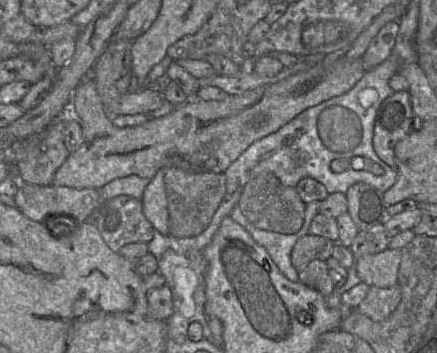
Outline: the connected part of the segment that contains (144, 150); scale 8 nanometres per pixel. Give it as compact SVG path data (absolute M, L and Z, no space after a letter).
M361 58L336 67L324 67L321 63L317 63L279 82L262 85L239 95L229 95L225 100L190 99L165 116L149 118L141 125L125 128L116 127L112 123L112 116L106 112L94 80L87 77L73 92L70 109L71 115L80 122L83 143L77 151L69 154L56 171L52 185L76 189L101 189L117 178L130 175L152 180L159 169L169 167L177 167L191 173L224 173L255 141L276 132L305 109L346 93L364 74Z

